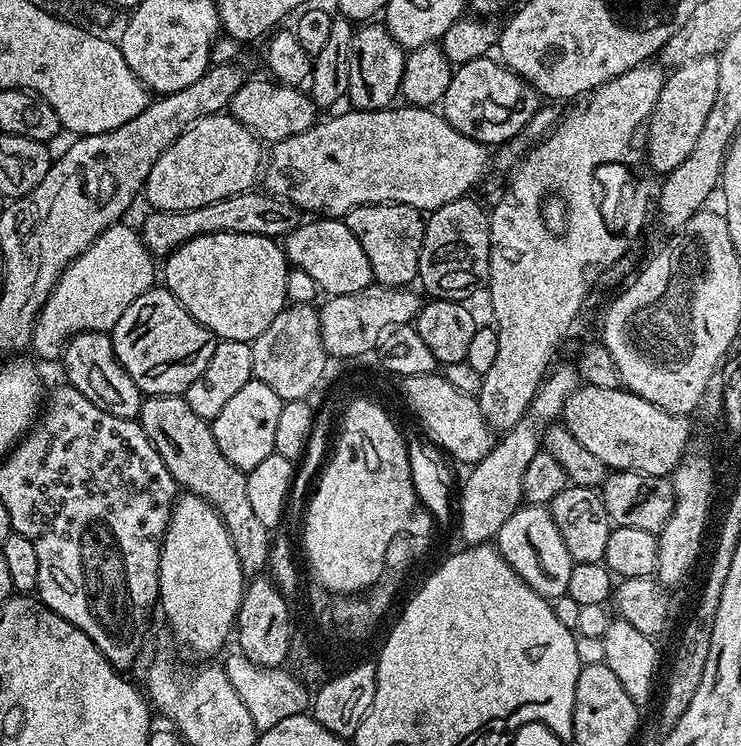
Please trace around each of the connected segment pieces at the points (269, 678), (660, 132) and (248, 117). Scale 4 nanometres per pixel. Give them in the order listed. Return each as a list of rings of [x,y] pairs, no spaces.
[[[233,651],[233,656],[222,660],[226,678],[230,678],[230,686],[238,698],[242,698],[242,706],[250,710],[250,718],[254,718],[254,726],[263,730],[282,722],[282,718],[299,716],[307,713],[310,708],[310,689],[302,680],[287,667],[259,668],[243,652]]]
[[[715,55],[695,59],[673,67],[667,73],[662,94],[652,115],[648,117],[648,164],[654,171],[667,174],[686,161],[709,117],[714,100],[722,96],[718,90],[719,62]]]
[[[271,78],[245,79],[238,94],[234,94],[230,115],[240,124],[245,124],[251,132],[255,132],[261,141],[285,140],[294,134],[302,134],[304,130],[310,130],[318,120],[318,109],[311,95],[307,91],[300,91],[304,90],[290,84],[279,83]]]

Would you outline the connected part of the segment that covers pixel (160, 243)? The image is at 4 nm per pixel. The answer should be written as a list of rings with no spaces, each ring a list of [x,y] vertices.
[[[249,190],[242,194],[234,194],[230,198],[222,198],[218,202],[210,202],[210,206],[198,206],[194,210],[178,210],[177,212],[149,211],[144,225],[138,231],[144,245],[153,257],[166,258],[178,246],[195,236],[233,232],[234,234],[254,234],[273,238],[287,237],[302,222],[301,213],[288,200],[269,194],[264,190]]]

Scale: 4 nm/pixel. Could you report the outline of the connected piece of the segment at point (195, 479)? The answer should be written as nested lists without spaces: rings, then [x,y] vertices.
[[[145,395],[140,402],[138,419],[154,450],[158,450],[162,462],[166,462],[166,470],[170,470],[177,485],[184,492],[193,492],[195,496],[201,496],[207,504],[214,506],[214,510],[228,527],[230,540],[234,542],[234,552],[238,554],[245,577],[255,578],[261,575],[269,567],[269,553],[273,543],[270,530],[262,526],[261,520],[250,507],[250,497],[246,495],[246,474],[226,462],[226,454],[218,450],[211,423],[198,418],[198,414],[194,414],[194,410],[190,410],[190,406],[184,401],[183,395]]]

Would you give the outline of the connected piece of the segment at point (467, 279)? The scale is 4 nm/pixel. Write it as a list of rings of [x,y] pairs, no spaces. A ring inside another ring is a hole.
[[[460,196],[454,202],[446,202],[446,206],[438,206],[424,221],[424,237],[422,250],[418,258],[418,284],[429,293],[429,297],[438,300],[467,301],[471,292],[485,287],[490,270],[490,216],[478,201],[468,196]]]

